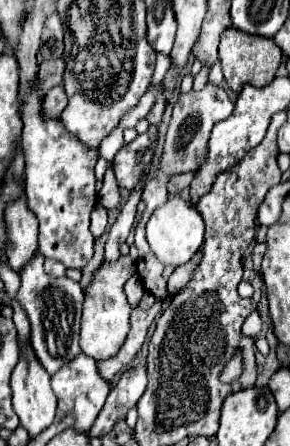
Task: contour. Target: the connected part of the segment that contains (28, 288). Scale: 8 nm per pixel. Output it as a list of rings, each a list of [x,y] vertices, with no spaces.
[[[36,252],[34,258],[20,270],[20,290],[16,292],[16,298],[28,314],[30,328],[32,328],[32,348],[34,348],[40,364],[46,368],[48,374],[56,374],[62,366],[66,366],[70,360],[74,360],[82,352],[78,346],[80,318],[82,318],[82,308],[84,308],[84,292],[82,292],[80,284],[70,278],[50,278],[44,272],[44,256],[40,252]]]

